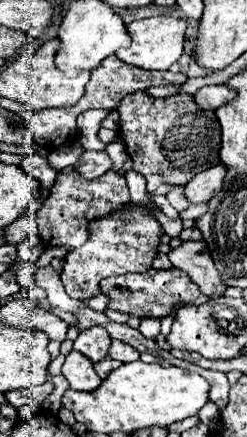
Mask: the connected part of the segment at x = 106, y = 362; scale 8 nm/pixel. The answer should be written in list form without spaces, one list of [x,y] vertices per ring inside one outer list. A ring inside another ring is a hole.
[[[105,357],[105,359],[101,359],[101,361],[95,365],[95,371],[97,371],[97,375],[103,379],[103,377],[105,377],[105,373],[109,373],[109,371],[117,369],[119,365],[121,365],[119,361],[115,361],[115,359],[111,359],[111,357]]]

